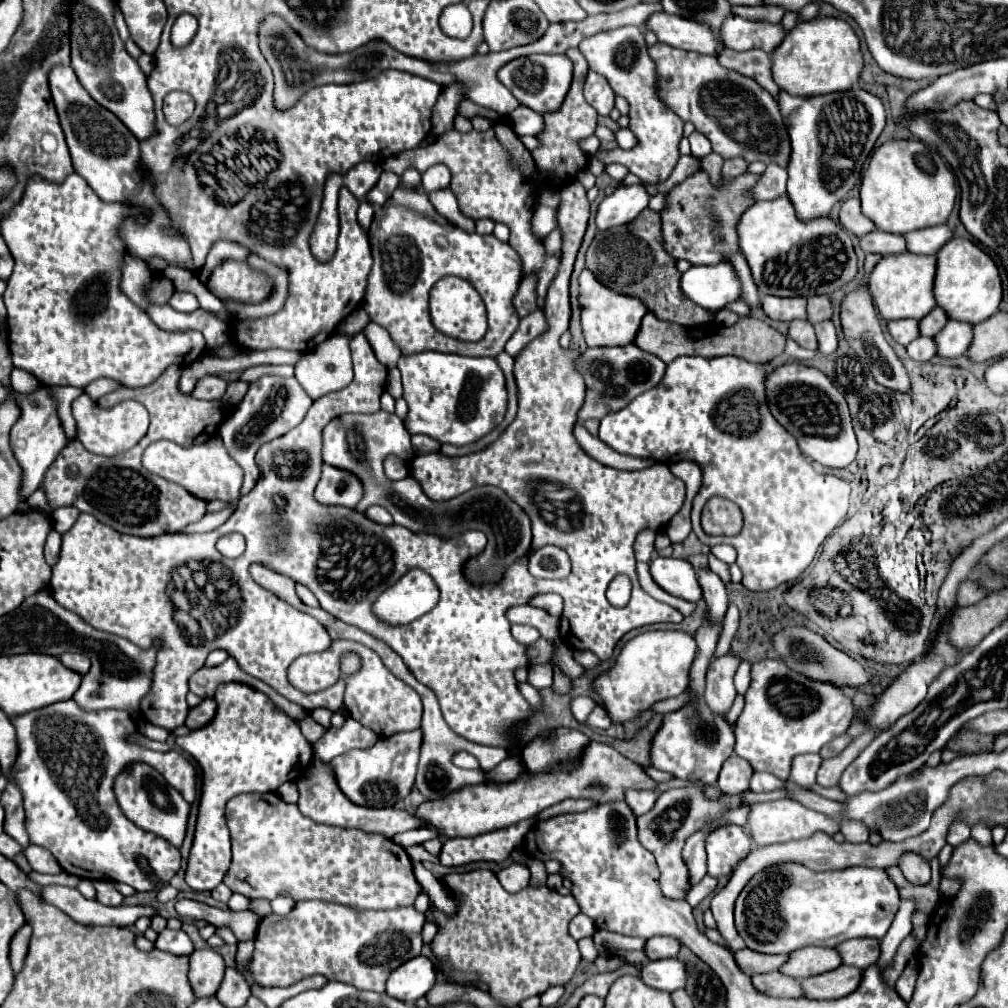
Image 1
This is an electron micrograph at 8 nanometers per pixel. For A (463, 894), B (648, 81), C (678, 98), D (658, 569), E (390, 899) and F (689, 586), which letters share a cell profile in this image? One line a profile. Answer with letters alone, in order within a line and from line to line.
A
B
C
D F
E

